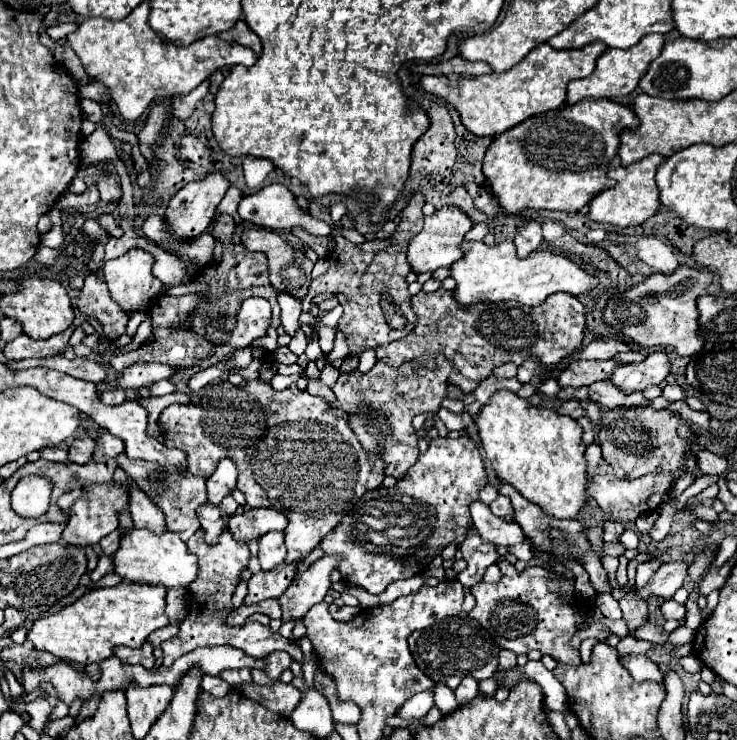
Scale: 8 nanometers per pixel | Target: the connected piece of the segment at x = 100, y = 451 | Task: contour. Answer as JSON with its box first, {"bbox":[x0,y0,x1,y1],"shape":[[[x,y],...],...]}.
{"bbox":[93,432,125,462],"shape":[[[107,432],[107,434],[99,436],[97,446],[95,446],[95,452],[93,452],[93,458],[97,462],[103,462],[103,460],[109,460],[109,458],[117,458],[123,450],[125,450],[123,448],[123,442]]]}

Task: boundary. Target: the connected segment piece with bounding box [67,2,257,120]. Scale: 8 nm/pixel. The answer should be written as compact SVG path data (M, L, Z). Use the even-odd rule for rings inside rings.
M149 2L139 4L121 22L87 18L73 34L67 36L67 42L79 56L85 72L109 88L111 100L115 100L119 112L127 120L137 120L151 102L191 92L199 82L223 66L253 66L257 60L251 48L225 42L217 36L195 40L189 46L167 42L149 26Z

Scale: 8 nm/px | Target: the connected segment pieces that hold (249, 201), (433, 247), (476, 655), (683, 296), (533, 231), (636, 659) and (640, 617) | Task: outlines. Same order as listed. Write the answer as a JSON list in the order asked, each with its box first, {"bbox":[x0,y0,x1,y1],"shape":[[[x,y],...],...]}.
[{"bbox":[237,184,331,236],"shape":[[[271,184],[271,186],[265,186],[265,188],[253,192],[253,194],[243,196],[237,212],[245,222],[251,222],[259,228],[267,228],[267,230],[275,230],[275,232],[279,232],[279,230],[291,232],[295,228],[301,228],[313,236],[329,236],[331,234],[331,226],[319,218],[313,218],[309,210],[303,210],[297,204],[297,198],[291,194],[291,190],[283,184]]]},{"bbox":[407,206,473,272],"shape":[[[443,206],[441,210],[435,210],[431,216],[425,216],[423,230],[415,238],[411,238],[407,246],[407,260],[413,272],[435,272],[441,266],[451,266],[453,262],[457,262],[463,256],[459,244],[463,242],[463,236],[471,230],[471,226],[473,222],[469,220],[469,216],[463,214],[457,206]]]},{"bbox":[409,616,499,690],"shape":[[[455,616],[441,620],[425,630],[415,630],[409,636],[409,648],[417,662],[417,666],[437,684],[445,684],[455,690],[461,678],[473,676],[475,680],[485,680],[487,676],[493,676],[497,670],[497,658],[499,658],[499,646],[487,636],[485,628],[469,618],[469,616]]]},{"bbox":[603,266,713,356],"shape":[[[679,266],[673,274],[651,274],[643,282],[615,294],[605,310],[603,322],[607,326],[619,326],[629,342],[651,348],[661,346],[663,350],[675,350],[679,356],[693,356],[703,348],[703,340],[697,336],[699,312],[695,300],[707,292],[713,274],[703,268]]]},{"bbox":[515,222,543,258],"shape":[[[529,222],[525,226],[521,226],[515,234],[515,246],[517,246],[517,254],[521,258],[527,258],[531,252],[539,250],[543,244],[543,230],[539,222]]]},{"bbox":[621,656,663,682],"shape":[[[621,656],[621,664],[627,668],[627,672],[633,676],[633,680],[655,680],[663,682],[663,676],[659,672],[659,666],[651,662],[647,656]]]},{"bbox":[619,588,647,632],"shape":[[[629,588],[627,594],[619,600],[623,618],[629,624],[629,632],[633,632],[637,626],[641,626],[647,616],[647,602],[639,600],[639,596],[635,596],[635,592],[637,592],[637,588]]]}]

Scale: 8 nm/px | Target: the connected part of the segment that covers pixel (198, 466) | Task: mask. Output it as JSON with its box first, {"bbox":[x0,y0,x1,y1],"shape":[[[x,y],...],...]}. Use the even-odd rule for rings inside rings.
{"bbox":[159,380,385,562],"shape":[[[243,380],[243,382],[237,384],[237,386],[233,386],[231,382],[219,382],[219,384],[213,384],[213,386],[209,386],[209,388],[203,390],[203,396],[201,396],[201,400],[199,400],[197,406],[193,406],[193,404],[171,404],[171,406],[167,406],[167,408],[163,410],[159,422],[163,422],[165,428],[167,428],[167,436],[163,438],[163,444],[169,446],[169,448],[179,448],[179,450],[187,452],[187,464],[189,464],[189,472],[191,472],[191,474],[207,478],[207,476],[211,476],[211,472],[217,468],[217,462],[219,462],[221,458],[231,458],[233,464],[235,464],[237,470],[239,470],[237,488],[245,494],[247,504],[249,504],[251,508],[273,508],[273,510],[283,512],[283,514],[289,518],[289,524],[287,524],[287,528],[285,528],[285,546],[287,546],[287,558],[285,558],[285,562],[299,562],[303,556],[307,556],[307,554],[319,544],[319,540],[321,540],[327,532],[331,532],[331,530],[341,522],[341,518],[357,504],[357,500],[359,500],[365,492],[379,488],[379,484],[381,484],[383,478],[385,478],[385,474],[383,474],[383,462],[381,462],[377,456],[371,456],[371,454],[367,454],[367,452],[363,450],[363,446],[361,446],[359,440],[355,438],[355,432],[345,424],[345,422],[347,422],[347,420],[345,420],[345,412],[343,412],[343,410],[337,410],[337,408],[331,408],[323,398],[311,396],[311,394],[307,394],[305,390],[299,390],[295,384],[291,384],[291,386],[285,388],[283,392],[277,392],[277,390],[273,390],[267,382],[255,382],[255,380],[247,382],[247,380]]]}

